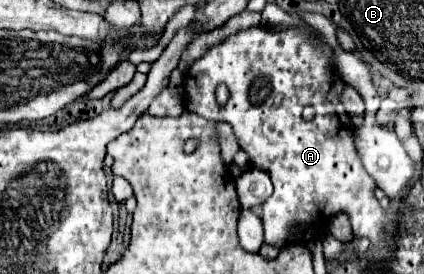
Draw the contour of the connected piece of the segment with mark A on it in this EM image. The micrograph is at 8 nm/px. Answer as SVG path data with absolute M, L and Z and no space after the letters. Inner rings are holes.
M254 26L254 28L248 28L248 30L240 30L240 32L232 34L232 36L228 36L224 42L212 46L200 60L196 60L196 62L190 66L190 70L188 70L188 74L186 74L186 80L184 80L186 110L196 112L196 114L200 114L200 116L204 116L204 118L210 118L210 120L220 120L220 122L232 124L234 134L236 134L236 138L238 138L238 142L240 142L240 148L248 152L250 162L252 162L256 168L268 172L270 178L272 178L274 192L272 192L272 196L262 204L264 242L270 244L270 246L276 246L276 248L284 250L286 246L292 244L292 234L296 232L296 228L302 228L302 226L306 226L306 228L326 228L326 226L330 224L332 216L336 216L336 214L346 214L346 216L350 218L354 236L358 236L358 238L368 238L370 244L386 244L386 240L388 240L386 212L384 212L384 208L380 206L378 198L374 196L376 182L370 180L370 176L366 174L366 170L364 170L364 166L362 166L362 162L360 162L360 158L358 158L358 154L356 154L356 150L354 150L352 128L346 126L346 124L350 124L350 118L348 118L348 114L346 114L346 110L342 108L340 98L338 98L340 92L342 92L342 88L344 88L344 82L342 82L342 78L340 78L338 72L336 72L336 64L334 64L334 58L332 58L332 50L330 50L328 44L324 42L322 34L310 27L288 28L280 32L274 32L272 30L270 32L270 30L260 28L260 26ZM218 84L226 84L228 90L230 90L230 98L228 98L228 102L226 102L224 106L214 104L214 92L216 92L216 86L218 86ZM304 104L310 104L310 106L314 106L314 108L318 110L318 116L314 116L314 120L310 120L310 122L306 122L306 120L302 118L302 108L304 108Z

